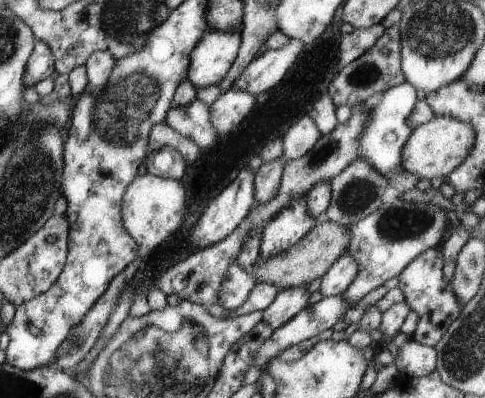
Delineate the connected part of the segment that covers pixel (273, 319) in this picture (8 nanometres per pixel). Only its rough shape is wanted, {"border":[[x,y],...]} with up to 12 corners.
{"border":[[307,284],[280,289],[262,310],[277,328],[308,305]]}

